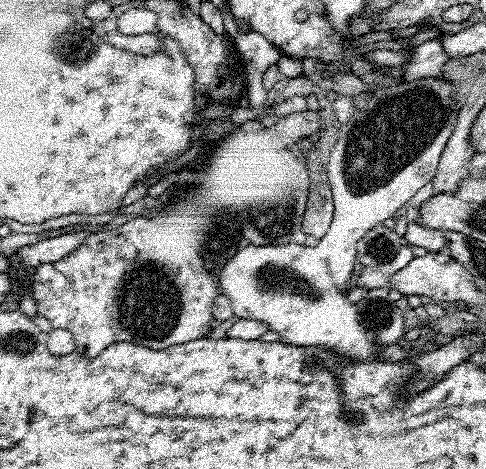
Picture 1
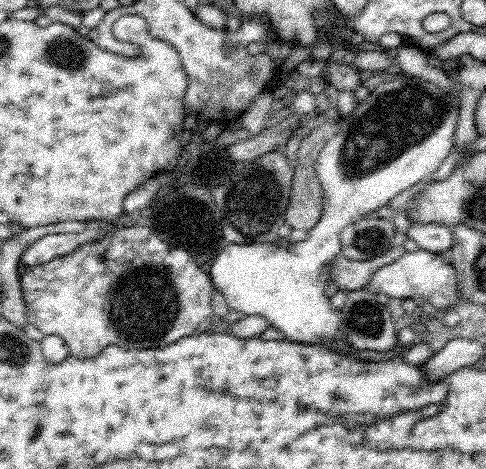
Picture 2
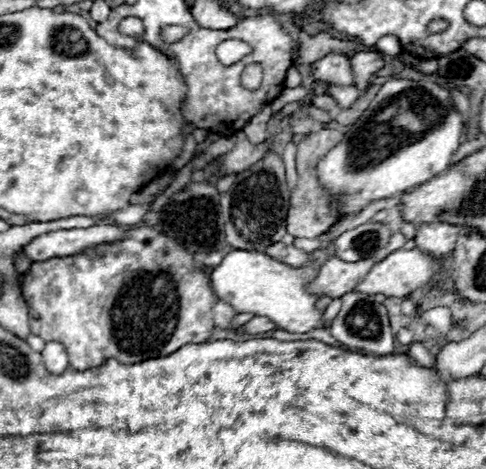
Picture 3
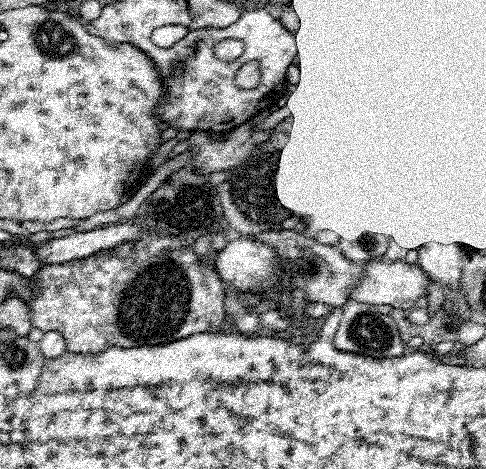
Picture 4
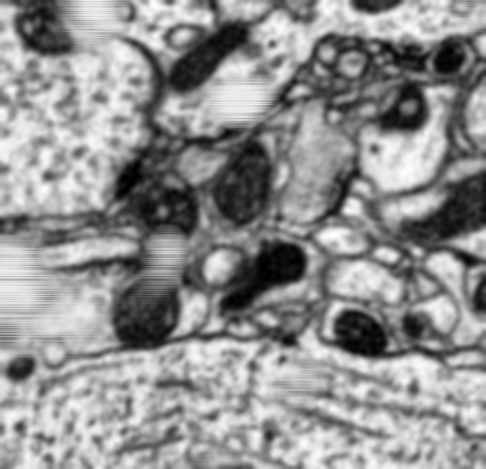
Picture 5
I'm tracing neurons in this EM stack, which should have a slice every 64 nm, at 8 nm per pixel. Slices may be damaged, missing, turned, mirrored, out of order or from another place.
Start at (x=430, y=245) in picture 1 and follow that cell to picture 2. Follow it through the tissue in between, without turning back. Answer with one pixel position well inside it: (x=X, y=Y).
(x=438, y=238)

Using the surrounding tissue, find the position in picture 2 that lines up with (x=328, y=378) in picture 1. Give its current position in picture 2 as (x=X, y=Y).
(x=324, y=383)

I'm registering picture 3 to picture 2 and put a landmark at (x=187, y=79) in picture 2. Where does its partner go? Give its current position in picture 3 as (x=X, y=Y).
(x=189, y=81)

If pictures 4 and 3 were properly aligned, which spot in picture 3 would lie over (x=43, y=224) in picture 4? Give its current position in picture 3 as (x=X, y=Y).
(x=38, y=216)

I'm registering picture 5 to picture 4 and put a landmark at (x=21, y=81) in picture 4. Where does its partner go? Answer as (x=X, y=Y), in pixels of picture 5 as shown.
(x=15, y=78)

